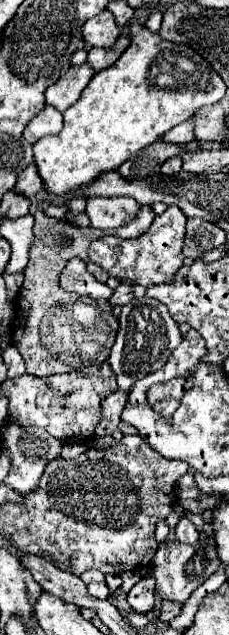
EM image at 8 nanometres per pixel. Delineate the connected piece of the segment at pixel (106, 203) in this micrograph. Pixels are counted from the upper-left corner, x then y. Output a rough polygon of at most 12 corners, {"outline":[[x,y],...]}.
{"outline":[[89,198],[85,214],[93,228],[129,224],[139,204],[133,198]]}

